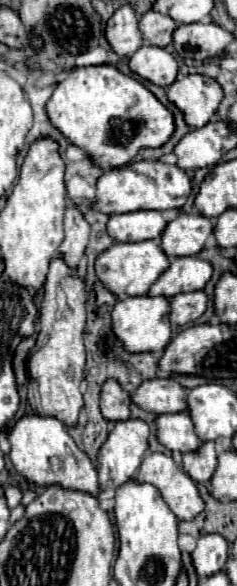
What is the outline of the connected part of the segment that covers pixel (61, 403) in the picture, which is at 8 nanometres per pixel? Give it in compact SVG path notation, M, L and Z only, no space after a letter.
M57 252L49 264L49 274L43 286L41 302L41 332L37 334L37 344L29 352L29 392L27 400L35 414L55 416L65 426L77 424L79 408L83 406L83 396L79 384L83 380L85 368L85 348L83 348L83 328L85 328L85 280L79 278L77 268L65 262L65 256Z

